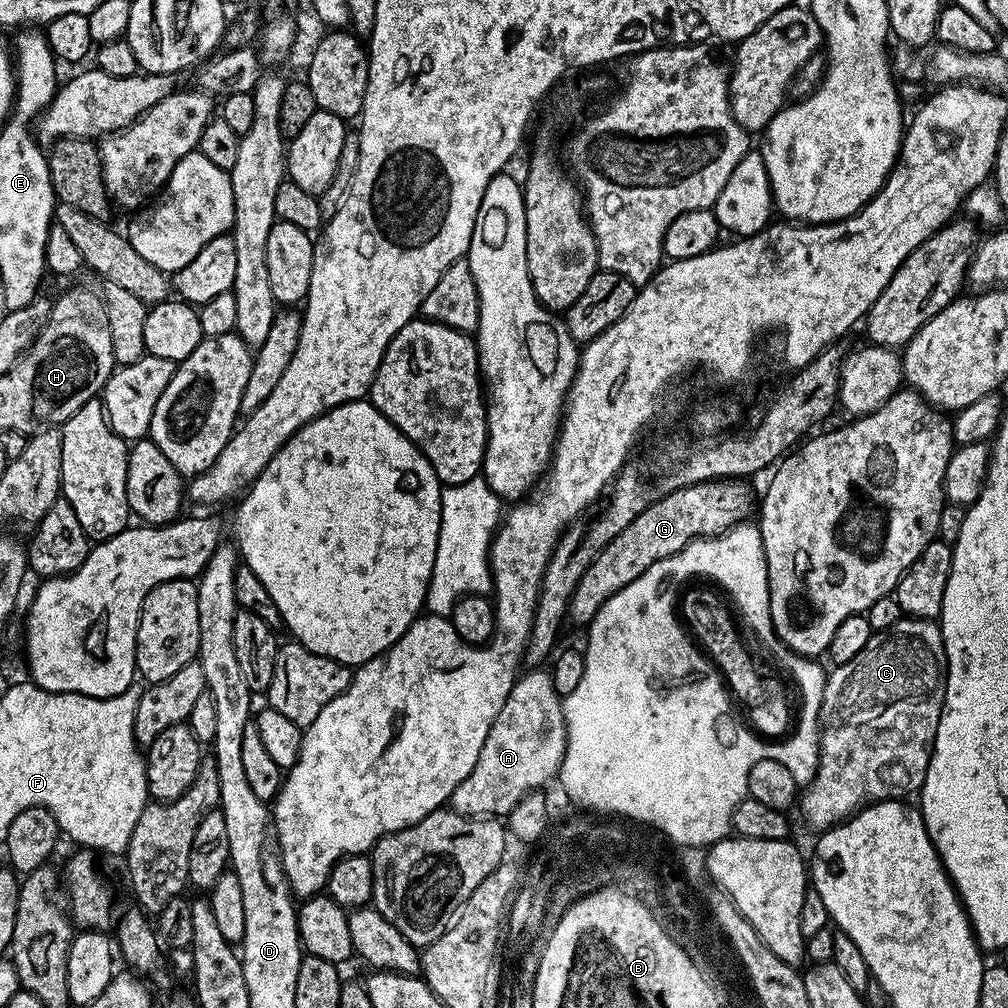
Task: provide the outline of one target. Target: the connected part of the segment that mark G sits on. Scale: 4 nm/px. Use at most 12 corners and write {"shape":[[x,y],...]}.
{"shape":[[747,479],[654,500],[594,558],[568,603],[587,626],[692,540],[753,515]]}

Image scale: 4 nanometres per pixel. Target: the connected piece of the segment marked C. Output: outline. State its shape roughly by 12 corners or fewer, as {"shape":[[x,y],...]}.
{"shape":[[936,620],[873,631],[827,673],[827,830],[924,787],[948,659]]}

